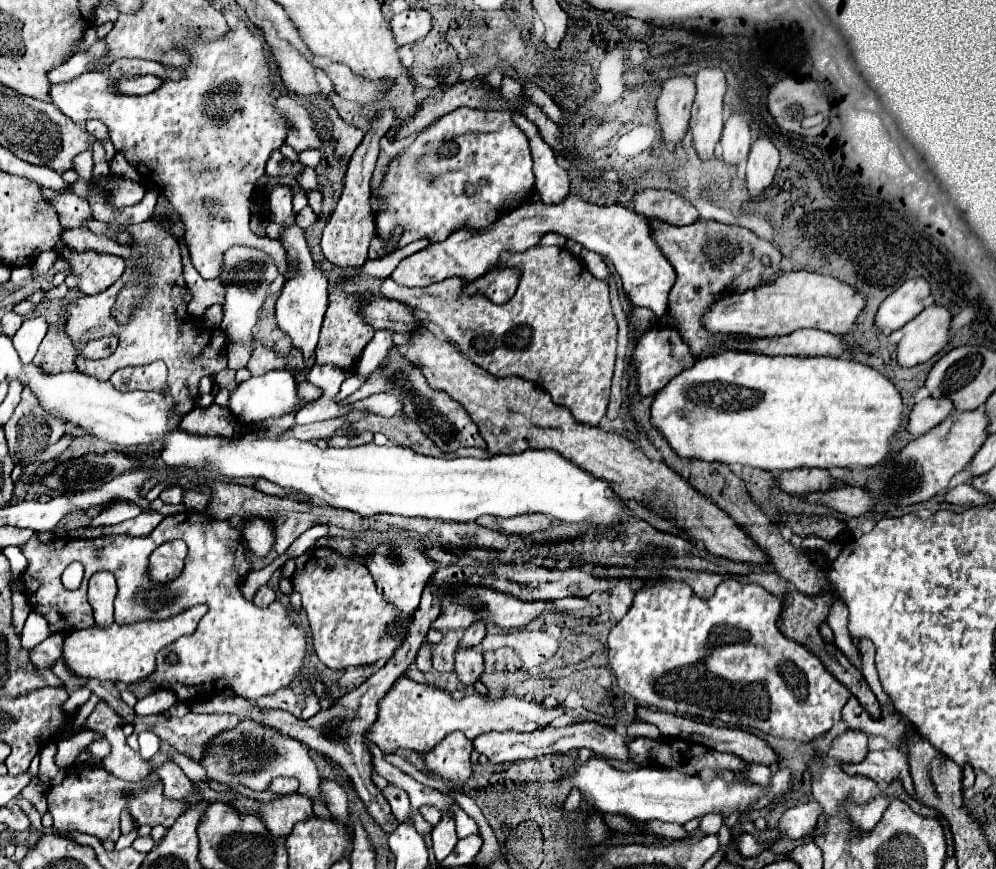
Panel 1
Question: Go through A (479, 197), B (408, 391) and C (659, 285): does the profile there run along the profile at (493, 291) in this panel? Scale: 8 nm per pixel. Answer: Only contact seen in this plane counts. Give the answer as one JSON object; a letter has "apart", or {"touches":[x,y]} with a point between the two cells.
{"A":"apart","B":"apart","C":{"touches":[481,276]}}

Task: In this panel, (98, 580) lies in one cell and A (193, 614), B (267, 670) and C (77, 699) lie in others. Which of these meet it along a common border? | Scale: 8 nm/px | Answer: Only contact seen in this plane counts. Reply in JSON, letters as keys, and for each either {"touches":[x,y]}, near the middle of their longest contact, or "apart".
{"A":{"touches":[104,625]},"B":{"touches":[114,598]},"C":"apart"}

